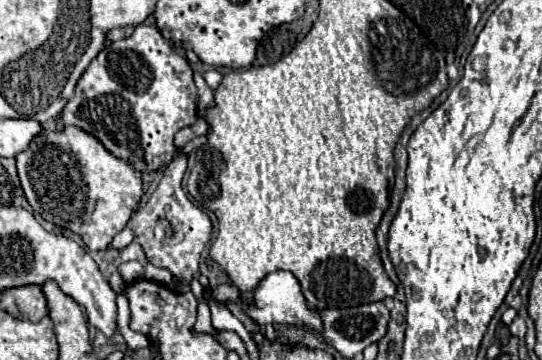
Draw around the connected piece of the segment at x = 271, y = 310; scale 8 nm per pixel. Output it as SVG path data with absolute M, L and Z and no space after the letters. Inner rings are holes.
M274 271L266 275L260 281L260 285L252 291L252 299L244 301L244 313L260 327L272 325L272 323L290 323L290 325L306 325L312 331L322 331L320 315L306 305L298 279L288 271Z

